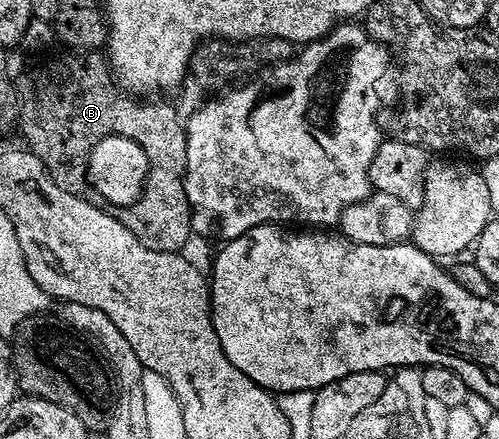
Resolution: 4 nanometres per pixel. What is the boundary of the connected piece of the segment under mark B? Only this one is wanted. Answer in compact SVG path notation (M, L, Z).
M72 51L64 53L61 59L52 59L49 63L44 63L41 67L32 67L24 76L19 76L18 90L20 93L20 121L18 131L24 134L27 150L32 151L38 157L38 161L44 163L44 168L47 169L49 177L60 186L66 189L66 193L74 193L75 195L83 195L90 202L99 204L101 197L95 189L89 186L88 182L88 158L91 155L91 150L94 149L97 142L107 135L121 135L122 137L132 138L145 150L146 157L149 159L149 171L146 189L141 193L140 199L134 201L128 207L111 208L111 215L115 217L122 225L126 225L126 229L130 229L130 233L134 233L134 237L138 237L138 241L142 241L142 245L146 245L155 251L175 251L177 253L185 250L184 246L188 243L188 238L193 238L192 230L192 210L190 209L190 201L186 197L186 189L184 188L184 170L186 169L186 137L188 136L185 124L182 122L182 115L175 111L168 103L163 103L163 98L160 97L137 97L118 86L117 80L114 78L114 72L105 56L100 51Z

